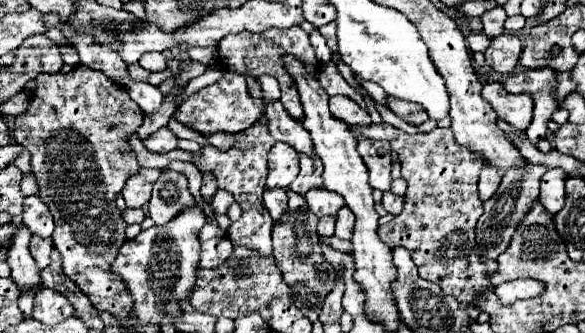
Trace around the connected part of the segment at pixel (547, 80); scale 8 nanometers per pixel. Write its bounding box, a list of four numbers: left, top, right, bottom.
[502,71,556,145]

